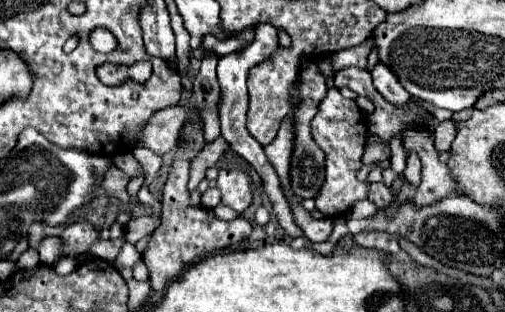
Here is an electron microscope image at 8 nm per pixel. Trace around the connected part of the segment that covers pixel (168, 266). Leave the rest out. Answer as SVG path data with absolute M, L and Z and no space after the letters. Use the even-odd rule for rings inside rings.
M185 121L181 131L179 131L179 149L177 149L177 155L175 155L171 171L169 171L169 179L167 179L165 189L163 189L163 201L161 201L163 221L153 231L149 245L141 255L147 269L149 269L149 281L151 281L153 291L163 291L193 261L247 239L251 229L253 229L251 223L243 217L237 217L233 221L221 221L213 215L211 209L191 203L189 189L187 189L189 161L203 149L203 145L205 145L203 123Z

